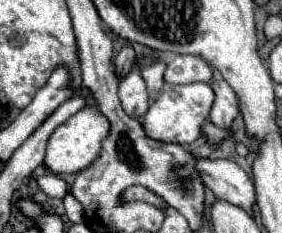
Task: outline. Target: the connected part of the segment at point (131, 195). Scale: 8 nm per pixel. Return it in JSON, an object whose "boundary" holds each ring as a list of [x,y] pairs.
{"boundary":[[[131,186],[127,188],[123,194],[121,194],[121,202],[129,204],[129,202],[137,202],[137,200],[143,200],[147,204],[153,204],[153,206],[163,206],[161,198],[157,198],[153,192],[141,188],[141,186]]]}

